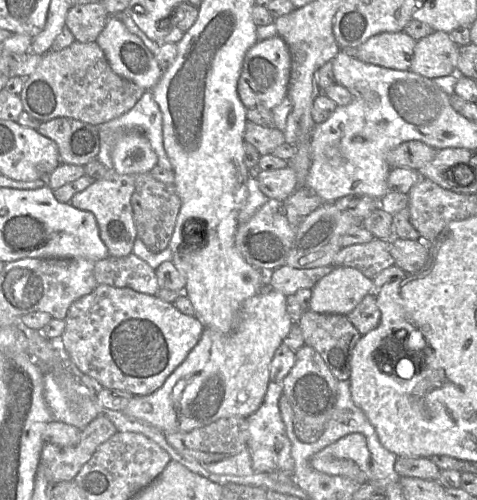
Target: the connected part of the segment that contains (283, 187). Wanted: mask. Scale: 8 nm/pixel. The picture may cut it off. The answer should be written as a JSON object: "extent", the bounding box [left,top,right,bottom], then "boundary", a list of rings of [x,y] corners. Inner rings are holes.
{"extent":[257,166,299,201],"boundary":[[[290,166],[270,171],[260,171],[257,180],[261,191],[269,199],[280,201],[284,201],[299,187],[296,173]]]}

